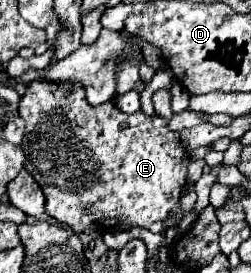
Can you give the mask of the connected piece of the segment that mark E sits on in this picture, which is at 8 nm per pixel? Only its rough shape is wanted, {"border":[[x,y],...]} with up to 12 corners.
{"border":[[21,99],[25,169],[83,233],[177,225],[189,155],[161,115]]}

